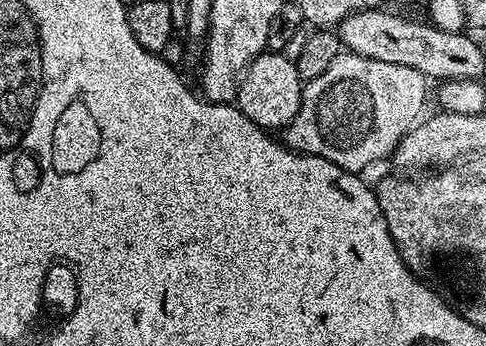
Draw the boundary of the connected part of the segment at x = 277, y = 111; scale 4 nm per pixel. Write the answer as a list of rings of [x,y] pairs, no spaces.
[[[264,51],[246,66],[238,82],[236,104],[252,123],[267,131],[282,131],[300,111],[303,80],[293,60],[283,52]]]

